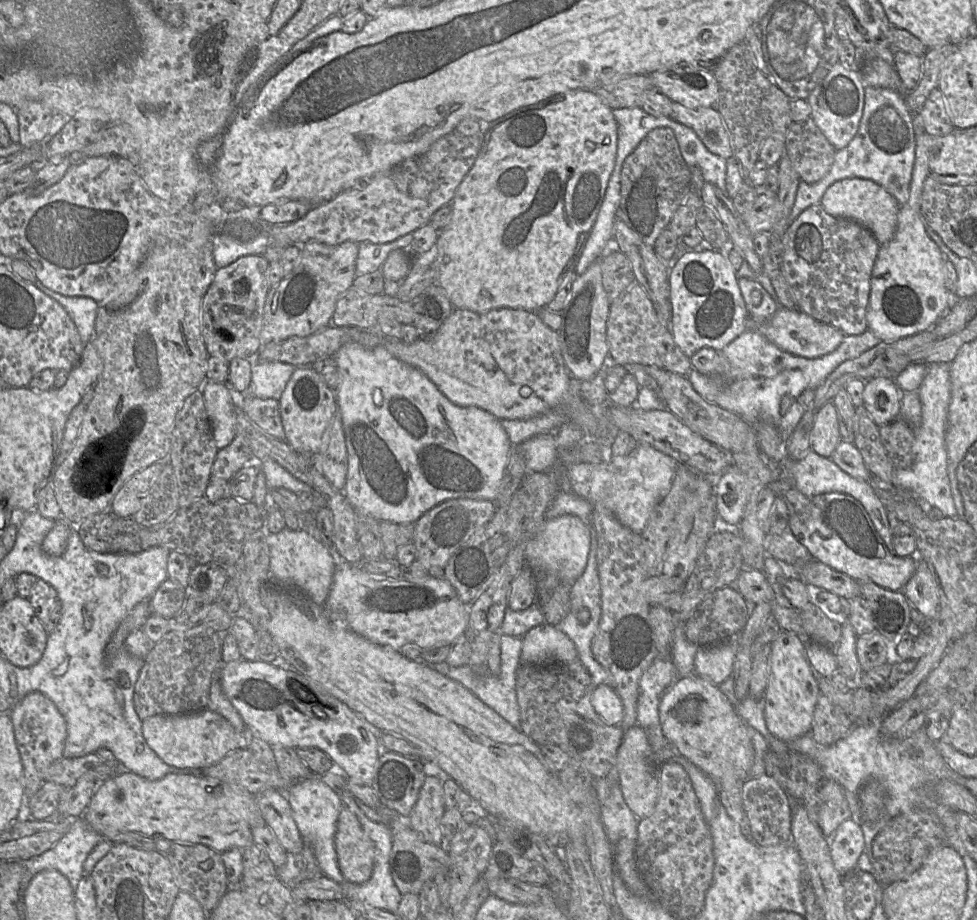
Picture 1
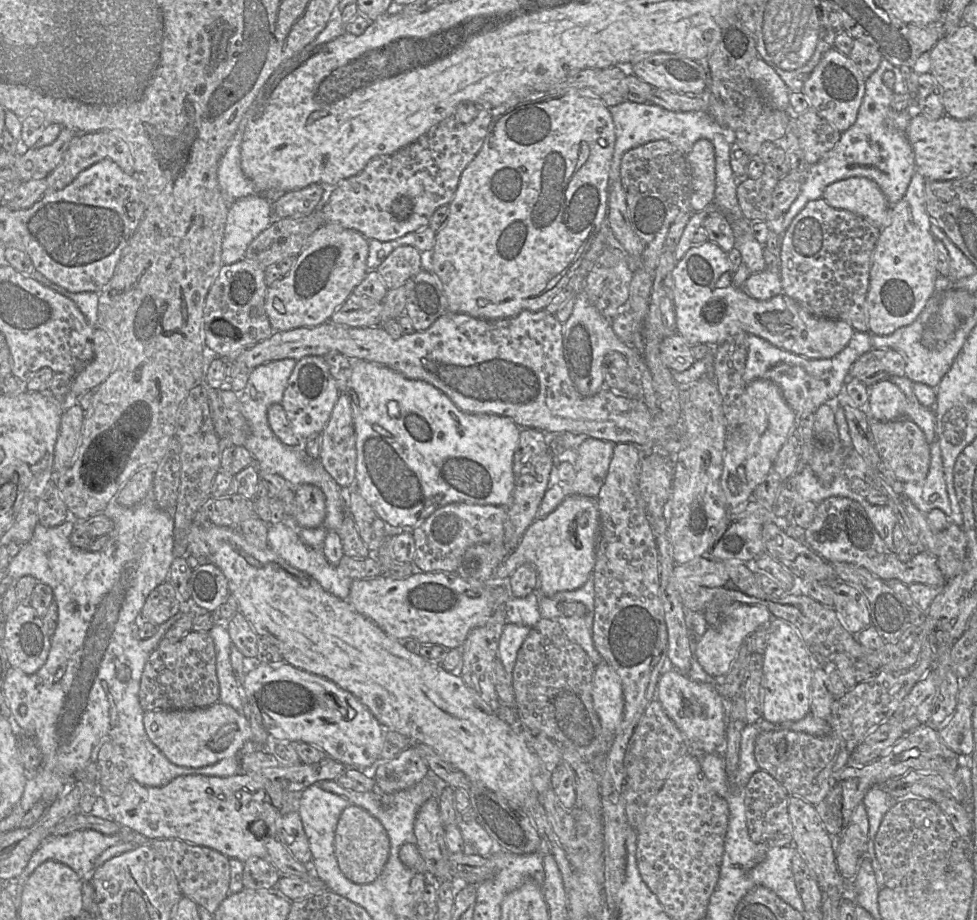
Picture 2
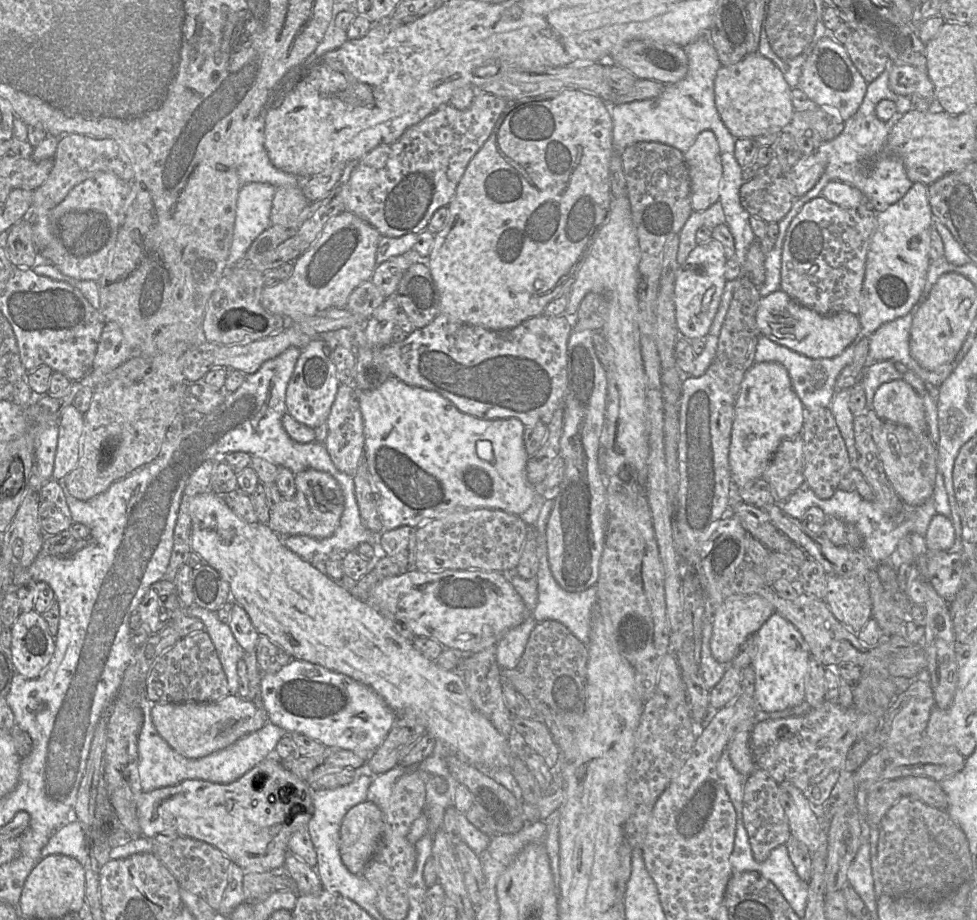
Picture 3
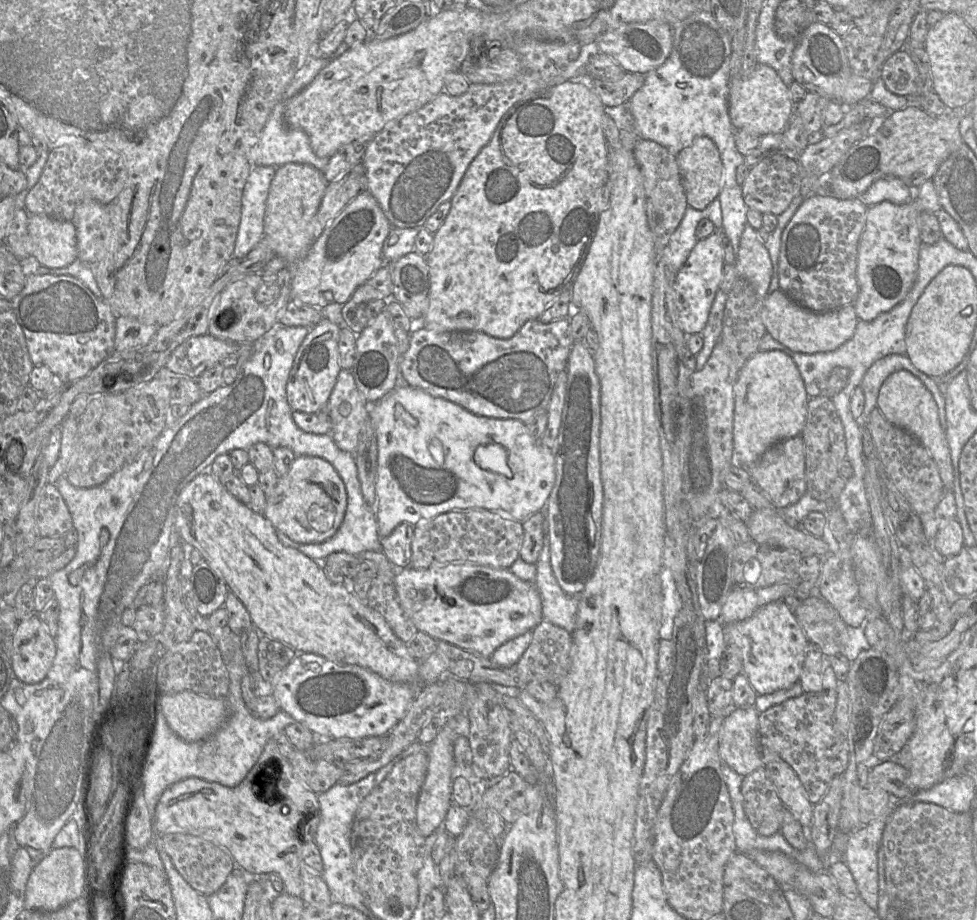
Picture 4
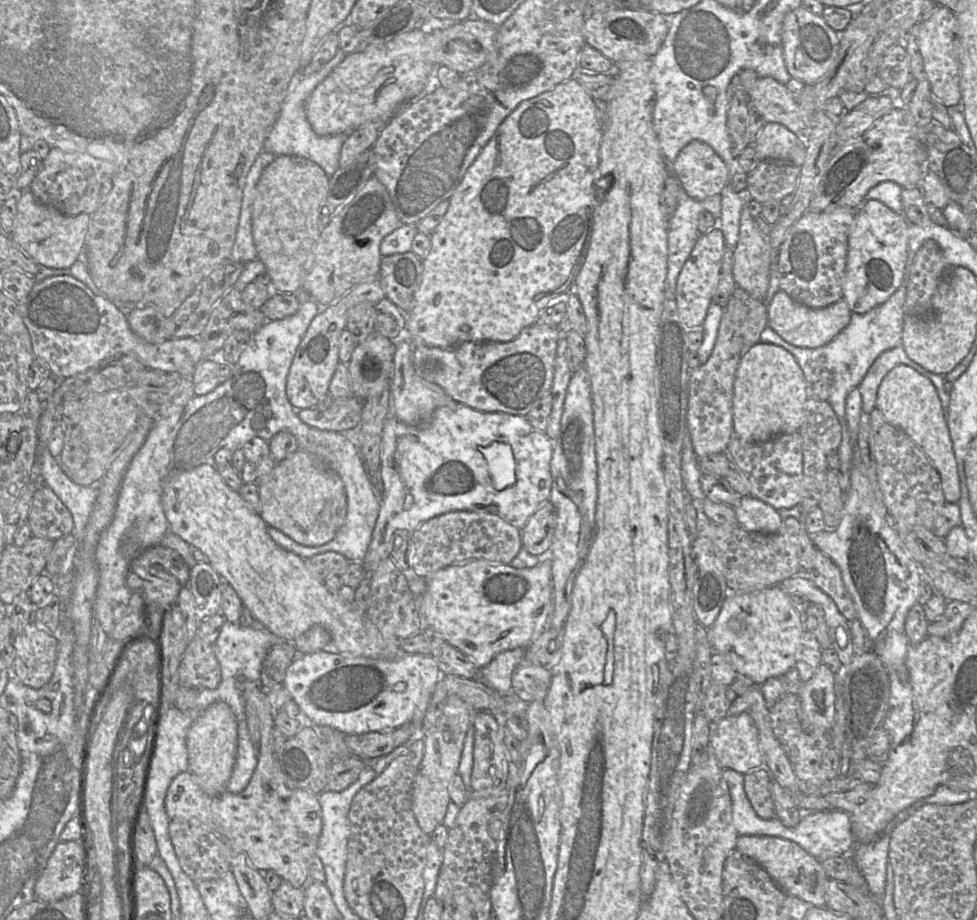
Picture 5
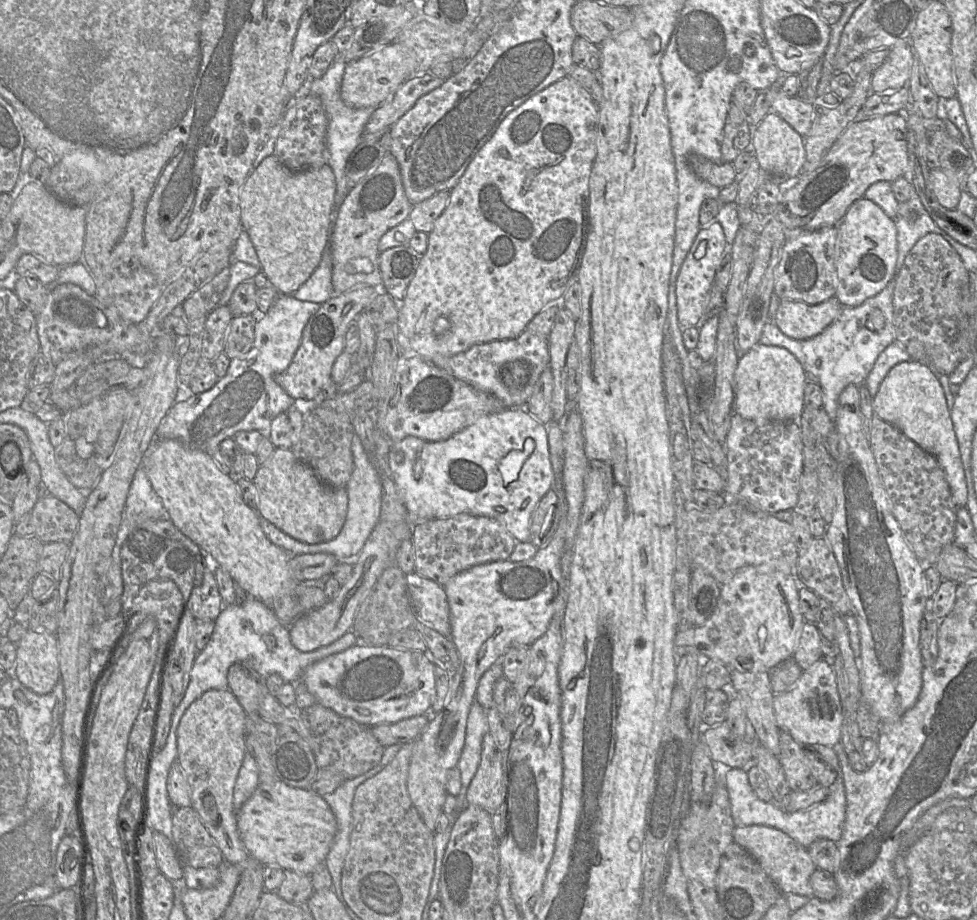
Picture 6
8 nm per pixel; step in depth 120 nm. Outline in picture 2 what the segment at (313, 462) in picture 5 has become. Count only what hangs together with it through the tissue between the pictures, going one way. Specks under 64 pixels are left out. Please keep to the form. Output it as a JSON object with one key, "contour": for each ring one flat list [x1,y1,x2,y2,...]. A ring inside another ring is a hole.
{"contour":[[302,484,295,488,295,511,293,517,286,517,285,524,293,524,297,529,317,528,322,525,326,517,326,500,320,488]]}

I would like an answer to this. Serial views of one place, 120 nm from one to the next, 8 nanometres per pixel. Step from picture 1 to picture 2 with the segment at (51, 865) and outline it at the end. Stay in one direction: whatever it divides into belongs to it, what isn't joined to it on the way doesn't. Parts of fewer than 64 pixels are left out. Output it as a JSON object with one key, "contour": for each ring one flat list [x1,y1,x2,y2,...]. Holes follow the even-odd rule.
{"contour":[[122,827,121,830,114,835,105,835,93,829,85,829,74,831,67,835,57,836,55,838,48,838,33,853,22,873,18,877,16,877,16,891,18,891,18,893,22,893,24,884,26,883,30,875,37,867,39,867,47,860,55,860,63,863,73,869,83,881,92,882,95,861,104,850,120,843,150,845,150,841,151,839,148,839,139,832,125,827]]}

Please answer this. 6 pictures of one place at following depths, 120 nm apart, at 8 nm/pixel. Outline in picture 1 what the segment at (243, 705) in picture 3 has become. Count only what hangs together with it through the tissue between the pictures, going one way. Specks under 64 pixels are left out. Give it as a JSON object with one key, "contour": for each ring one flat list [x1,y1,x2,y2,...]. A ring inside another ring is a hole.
{"contour":[[208,708,195,713,150,716,142,721,142,733,159,758,176,768,205,769,230,752,245,748,243,733,237,732,227,719]]}

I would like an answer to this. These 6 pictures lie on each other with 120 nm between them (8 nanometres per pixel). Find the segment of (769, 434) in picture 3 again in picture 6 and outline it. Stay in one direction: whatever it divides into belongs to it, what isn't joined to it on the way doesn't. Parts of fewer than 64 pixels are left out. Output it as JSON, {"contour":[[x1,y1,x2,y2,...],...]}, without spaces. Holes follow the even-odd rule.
{"contour":[[757,344,739,359,734,412,753,421,798,421,804,408,805,370,784,347]]}

